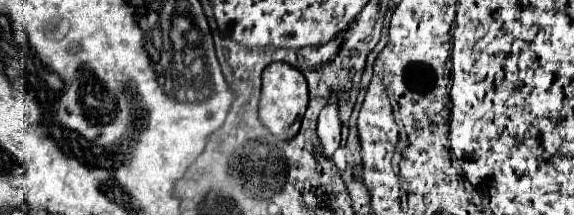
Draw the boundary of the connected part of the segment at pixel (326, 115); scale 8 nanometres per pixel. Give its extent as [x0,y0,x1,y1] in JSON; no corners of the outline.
[317,94,341,160]

